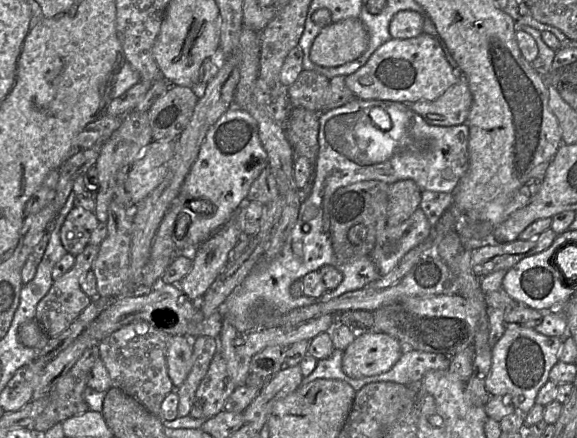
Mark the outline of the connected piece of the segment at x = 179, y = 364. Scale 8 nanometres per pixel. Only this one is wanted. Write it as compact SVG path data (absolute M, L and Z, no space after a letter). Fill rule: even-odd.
M170 335L167 347L168 375L174 388L181 386L192 368L192 339L184 336Z

